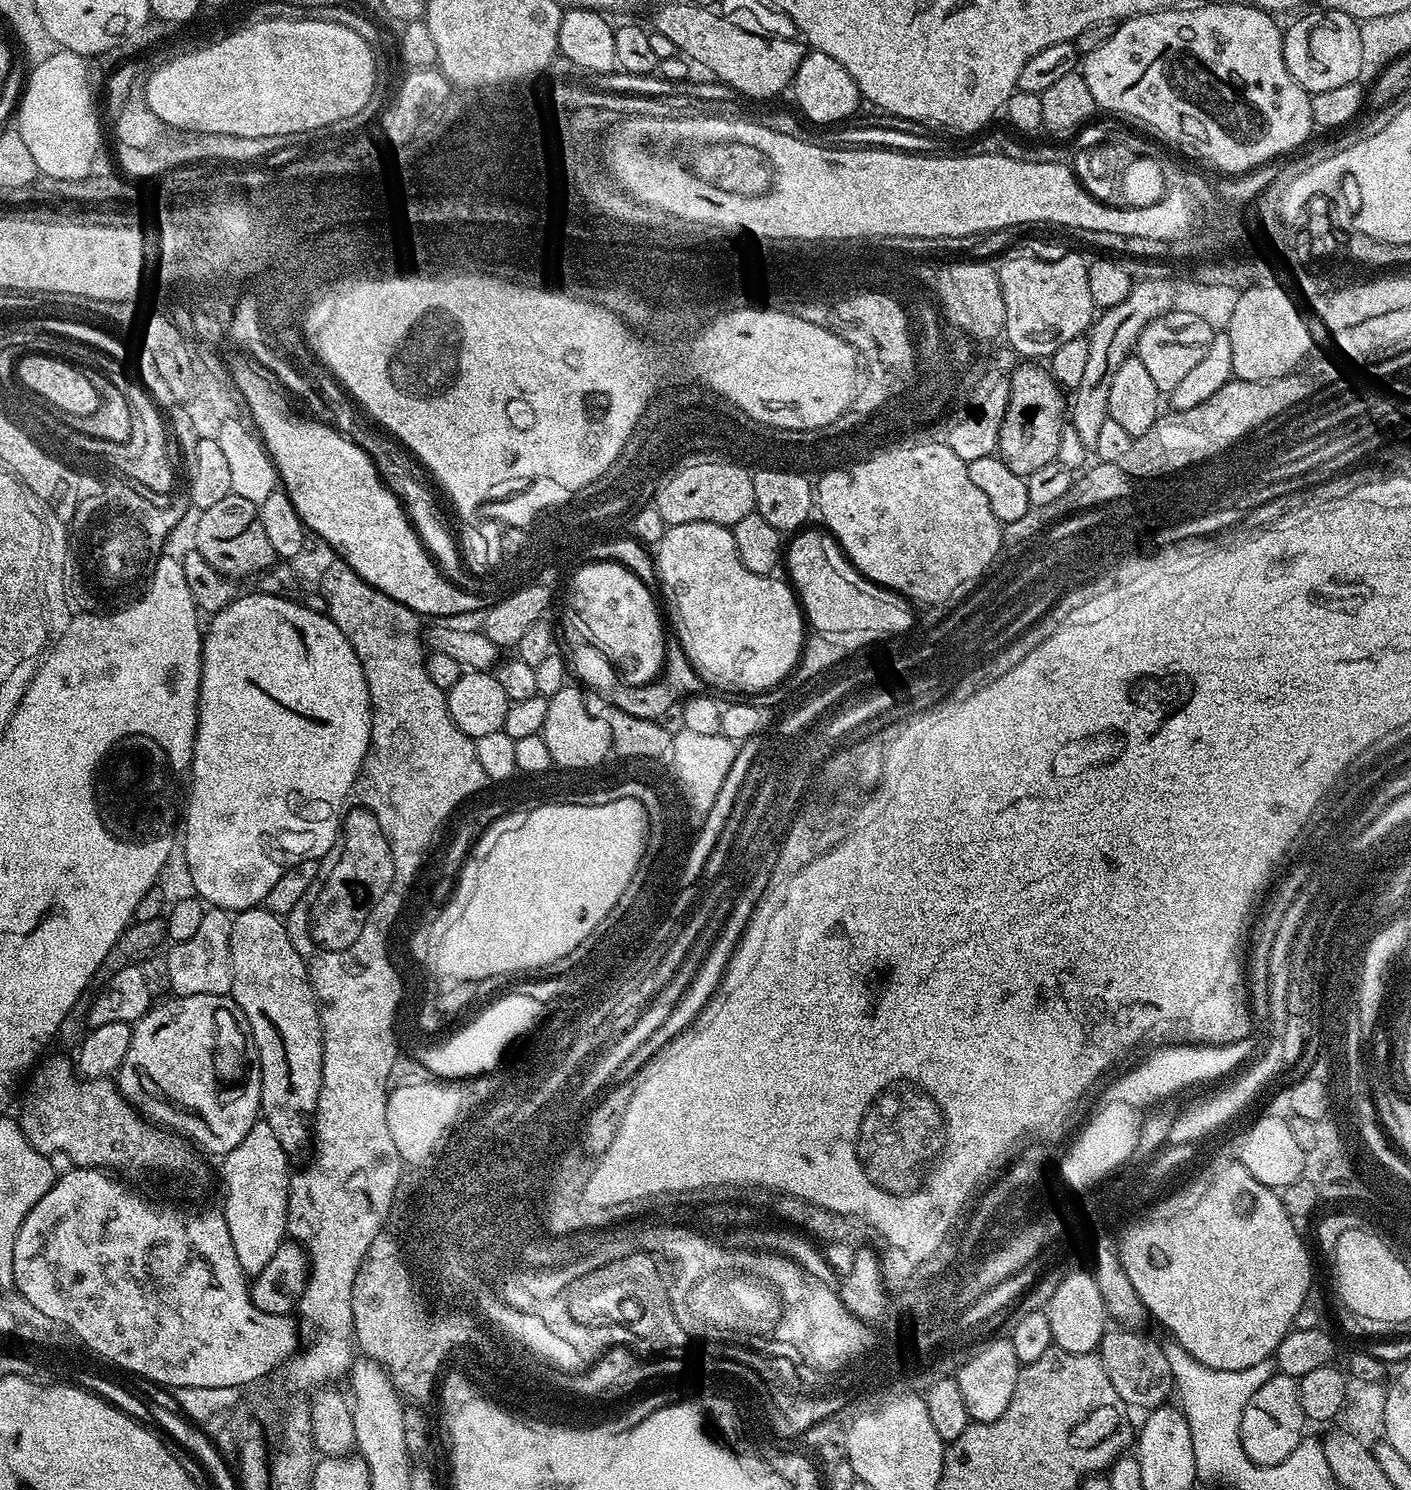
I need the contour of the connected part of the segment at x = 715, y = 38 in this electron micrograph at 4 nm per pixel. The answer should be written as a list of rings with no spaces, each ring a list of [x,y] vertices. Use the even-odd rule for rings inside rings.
[[[664,4],[653,14],[651,27],[670,38],[677,53],[704,60],[718,74],[717,81],[752,100],[768,100],[783,88],[785,91],[806,55],[805,45],[799,39],[776,40],[738,30],[721,14],[712,13],[700,4]]]

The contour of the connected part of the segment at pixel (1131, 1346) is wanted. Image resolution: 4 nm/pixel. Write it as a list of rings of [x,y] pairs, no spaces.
[[[1116,1326],[1113,1329],[1113,1332],[1112,1329],[1105,1331],[1100,1339],[1098,1355],[1100,1361],[1106,1366],[1106,1374],[1110,1374],[1110,1382],[1114,1382],[1114,1390],[1118,1390],[1118,1398],[1133,1409],[1151,1410],[1161,1407],[1167,1401],[1164,1399],[1168,1395],[1171,1397],[1174,1392],[1170,1362],[1166,1362],[1163,1347],[1159,1343],[1155,1344],[1150,1337],[1143,1336],[1143,1331],[1133,1330],[1127,1326]]]

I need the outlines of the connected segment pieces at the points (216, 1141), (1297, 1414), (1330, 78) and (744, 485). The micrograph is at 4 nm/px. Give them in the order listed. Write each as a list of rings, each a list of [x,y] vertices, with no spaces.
[[[173,995],[171,999],[165,1004],[157,1003],[149,1008],[144,1016],[132,1024],[130,1050],[126,1050],[126,1058],[118,1073],[118,1087],[124,1099],[151,1123],[179,1134],[197,1149],[200,1147],[202,1151],[209,1152],[216,1158],[223,1158],[242,1142],[258,1121],[262,1094],[262,1070],[255,1044],[247,1042],[243,1047],[241,1076],[238,1082],[219,1079],[214,1066],[215,1051],[223,1024],[240,1031],[248,1038],[252,1035],[250,1022],[244,1019],[244,1011],[231,995]]]
[[[1277,1374],[1262,1382],[1262,1386],[1254,1390],[1250,1402],[1246,1402],[1240,1434],[1244,1437],[1244,1452],[1253,1464],[1265,1468],[1282,1463],[1305,1437],[1306,1417],[1298,1398],[1299,1385],[1300,1381],[1295,1375]]]
[[[1319,10],[1293,22],[1284,32],[1284,61],[1294,78],[1310,94],[1360,80],[1362,41],[1360,24],[1350,14]]]
[[[699,467],[671,474],[661,483],[654,497],[654,507],[668,526],[686,522],[714,522],[731,526],[742,522],[742,518],[746,518],[746,514],[756,507],[753,484],[748,483],[750,476],[746,471],[727,467]]]

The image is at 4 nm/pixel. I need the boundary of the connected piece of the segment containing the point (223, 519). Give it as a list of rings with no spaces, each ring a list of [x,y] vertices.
[[[230,494],[222,498],[222,502],[203,509],[198,518],[197,530],[196,551],[206,558],[206,562],[210,562],[210,566],[214,566],[214,570],[229,578],[255,577],[271,568],[277,559],[276,551],[266,538],[266,530],[262,530],[259,507],[241,496]]]

